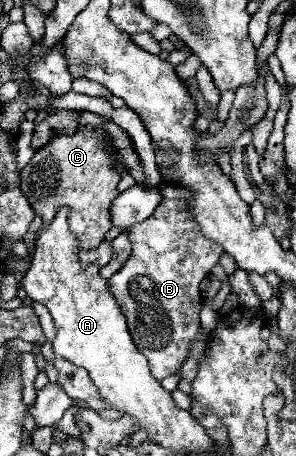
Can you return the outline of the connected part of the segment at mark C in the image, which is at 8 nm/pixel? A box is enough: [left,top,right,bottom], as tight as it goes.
[21,127,121,249]

